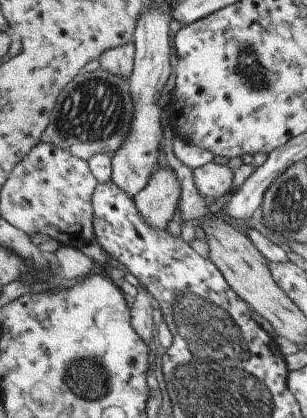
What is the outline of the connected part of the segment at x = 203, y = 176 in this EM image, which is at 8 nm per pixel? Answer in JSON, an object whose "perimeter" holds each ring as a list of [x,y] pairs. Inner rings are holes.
{"perimeter":[[[215,159],[195,168],[194,186],[204,198],[217,199],[231,192],[233,174],[227,166],[227,161]]]}

